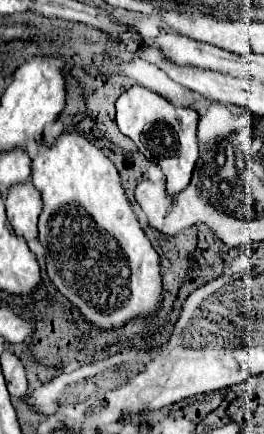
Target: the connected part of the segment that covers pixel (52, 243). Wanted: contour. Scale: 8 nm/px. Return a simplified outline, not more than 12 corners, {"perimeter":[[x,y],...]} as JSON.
{"perimeter":[[83,133],[31,179],[55,287],[101,329],[149,317],[159,255]]}

